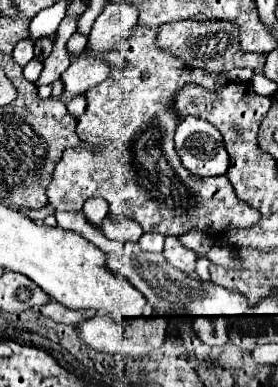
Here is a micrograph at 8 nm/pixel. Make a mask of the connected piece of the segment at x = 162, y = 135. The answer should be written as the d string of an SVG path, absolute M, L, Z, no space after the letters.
M137 27L135 35L119 47L123 57L127 59L125 67L115 67L113 75L107 77L99 87L93 87L87 91L87 109L77 119L77 135L91 145L101 145L103 155L95 155L91 149L67 149L61 157L61 161L55 165L55 171L51 173L51 183L47 185L47 199L57 211L81 211L83 203L91 197L101 197L109 203L109 209L113 215L129 217L137 221L143 231L149 233L161 233L161 235L183 235L191 229L203 231L207 237L223 237L231 229L247 229L259 223L261 213L253 207L249 207L245 201L241 201L231 181L225 175L215 177L195 177L191 175L175 155L173 149L173 131L179 117L175 115L171 107L171 99L179 87L185 83L199 83L211 91L223 87L227 81L219 79L215 73L205 73L201 69L191 69L171 53L161 51L155 45L157 29Z

